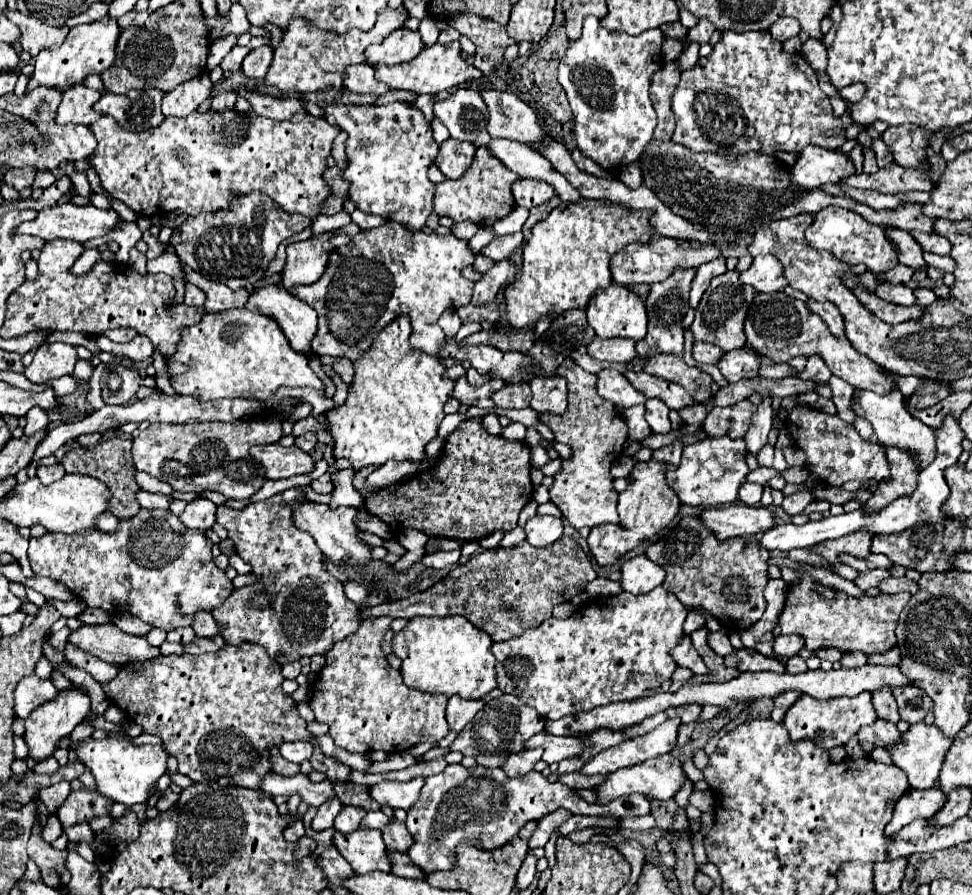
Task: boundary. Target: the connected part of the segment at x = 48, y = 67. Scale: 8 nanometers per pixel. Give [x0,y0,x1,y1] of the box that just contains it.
[26,17,120,93]

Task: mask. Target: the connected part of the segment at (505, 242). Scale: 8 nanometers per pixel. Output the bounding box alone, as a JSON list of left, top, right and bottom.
[482,231,524,261]

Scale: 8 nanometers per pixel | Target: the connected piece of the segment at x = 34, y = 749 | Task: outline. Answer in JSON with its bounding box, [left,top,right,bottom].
[24,689,90,763]

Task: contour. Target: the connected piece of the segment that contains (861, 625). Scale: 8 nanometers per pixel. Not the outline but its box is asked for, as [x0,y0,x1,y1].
[778,569,910,653]

